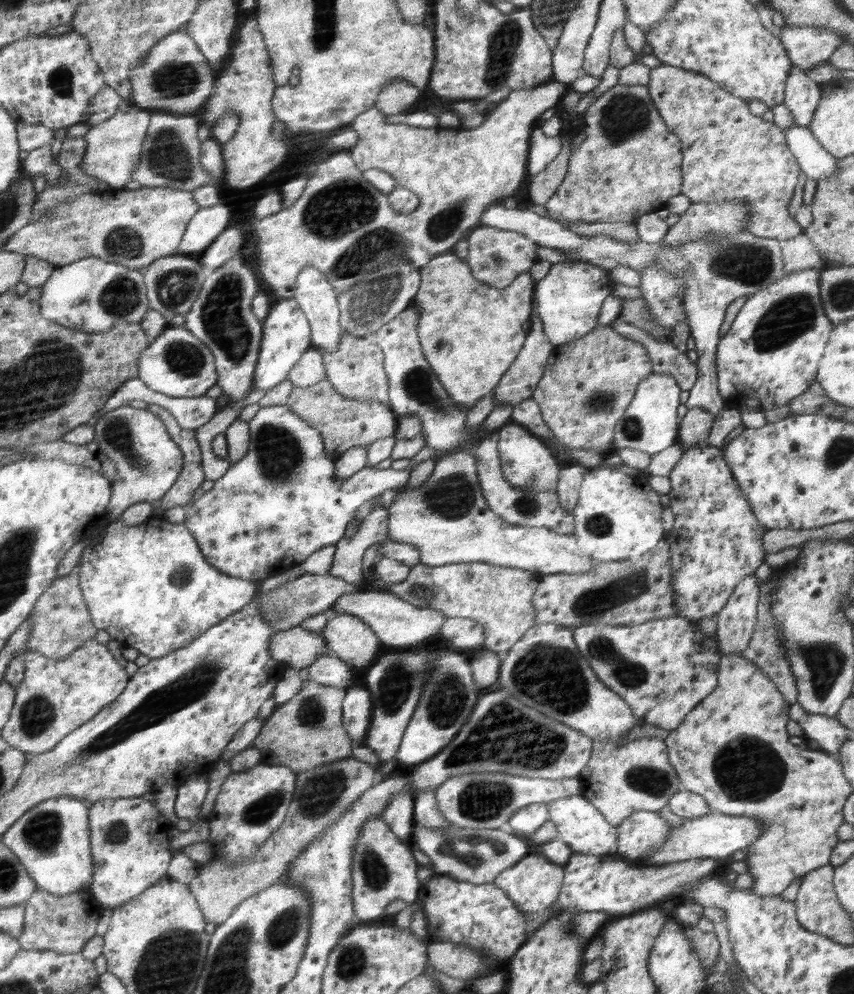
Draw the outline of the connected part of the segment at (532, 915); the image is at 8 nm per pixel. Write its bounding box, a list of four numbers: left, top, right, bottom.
[493,854,566,938]

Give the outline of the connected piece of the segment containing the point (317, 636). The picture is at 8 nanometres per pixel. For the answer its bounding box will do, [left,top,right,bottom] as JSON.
[268,625,327,672]

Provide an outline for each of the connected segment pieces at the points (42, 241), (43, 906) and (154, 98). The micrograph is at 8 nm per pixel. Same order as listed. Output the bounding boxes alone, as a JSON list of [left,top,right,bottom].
[[4,186,199,270],[20,888,104,953],[130,30,216,114]]

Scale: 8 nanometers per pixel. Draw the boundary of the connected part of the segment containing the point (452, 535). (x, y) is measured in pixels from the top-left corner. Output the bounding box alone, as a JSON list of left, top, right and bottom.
[387,450,596,576]

